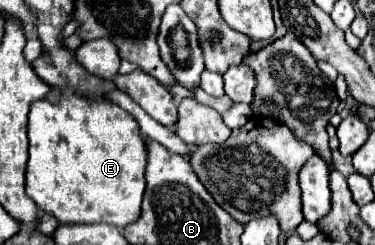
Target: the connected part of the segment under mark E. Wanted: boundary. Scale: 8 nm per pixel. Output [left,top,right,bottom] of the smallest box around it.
[27,92,147,228]

